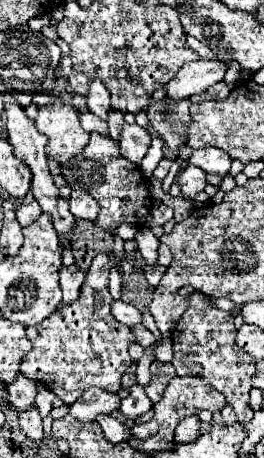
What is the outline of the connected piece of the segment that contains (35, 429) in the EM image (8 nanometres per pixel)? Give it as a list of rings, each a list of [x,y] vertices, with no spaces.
[[[33,405],[31,409],[19,413],[19,425],[21,431],[31,439],[31,441],[41,441],[43,439],[43,427],[41,427],[41,415],[39,409]]]

